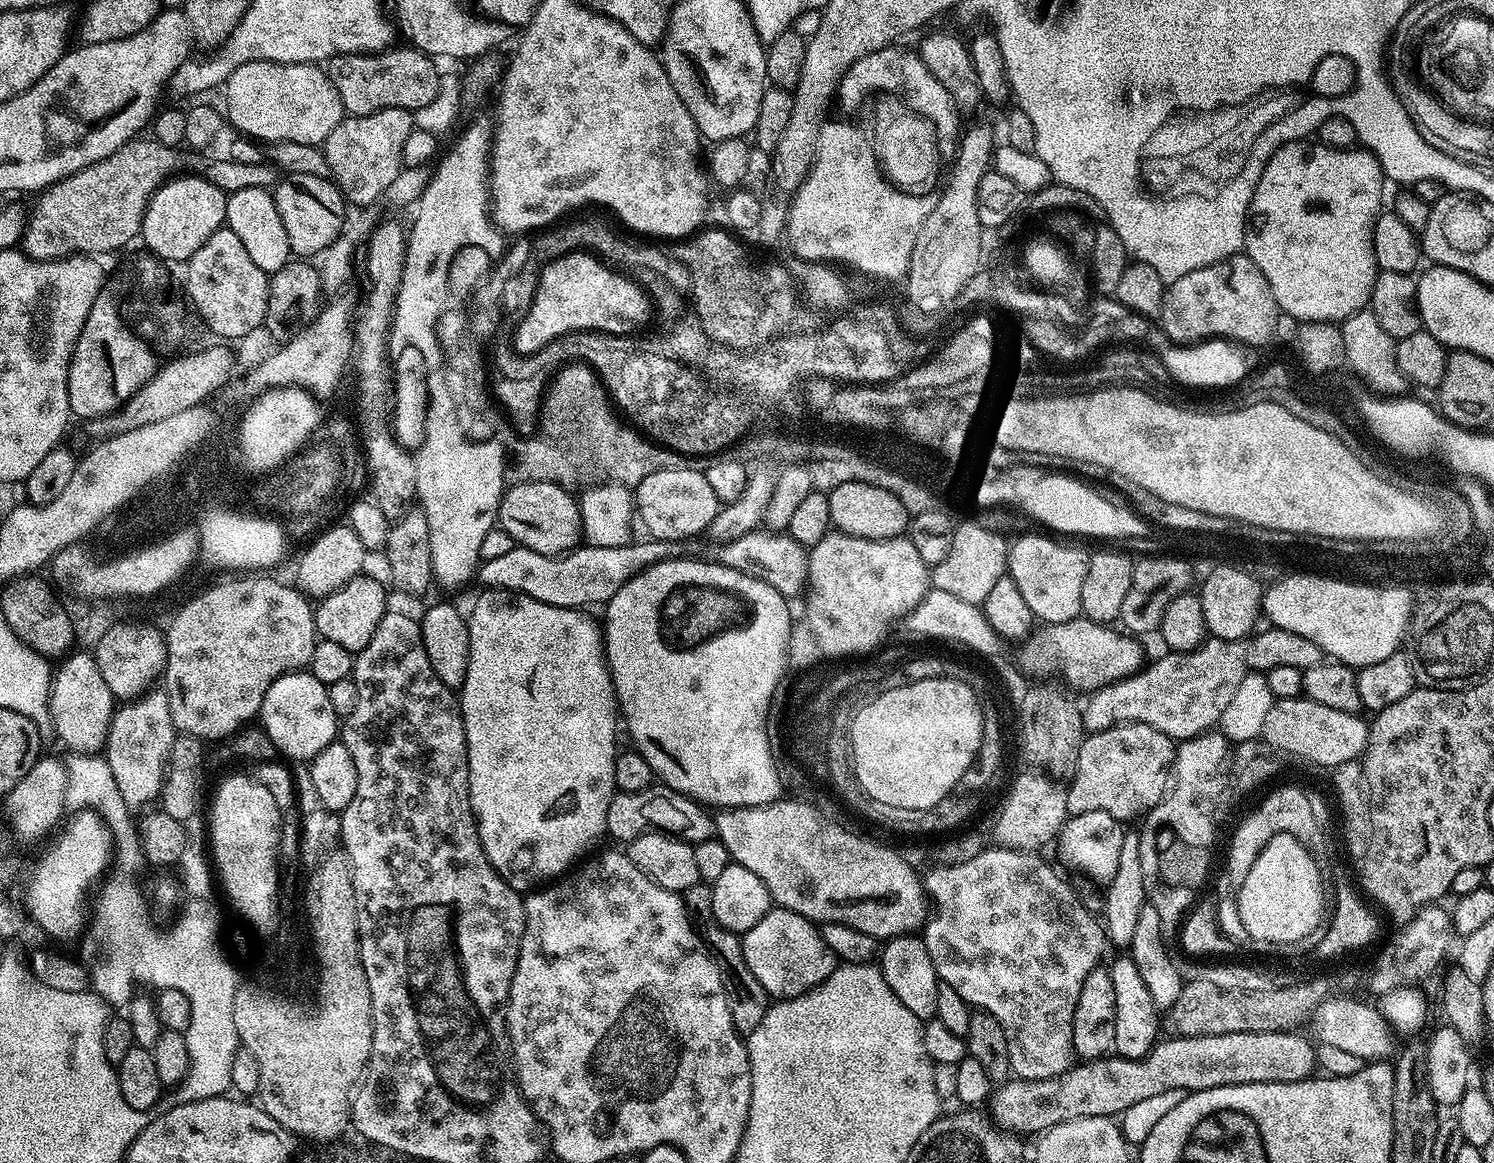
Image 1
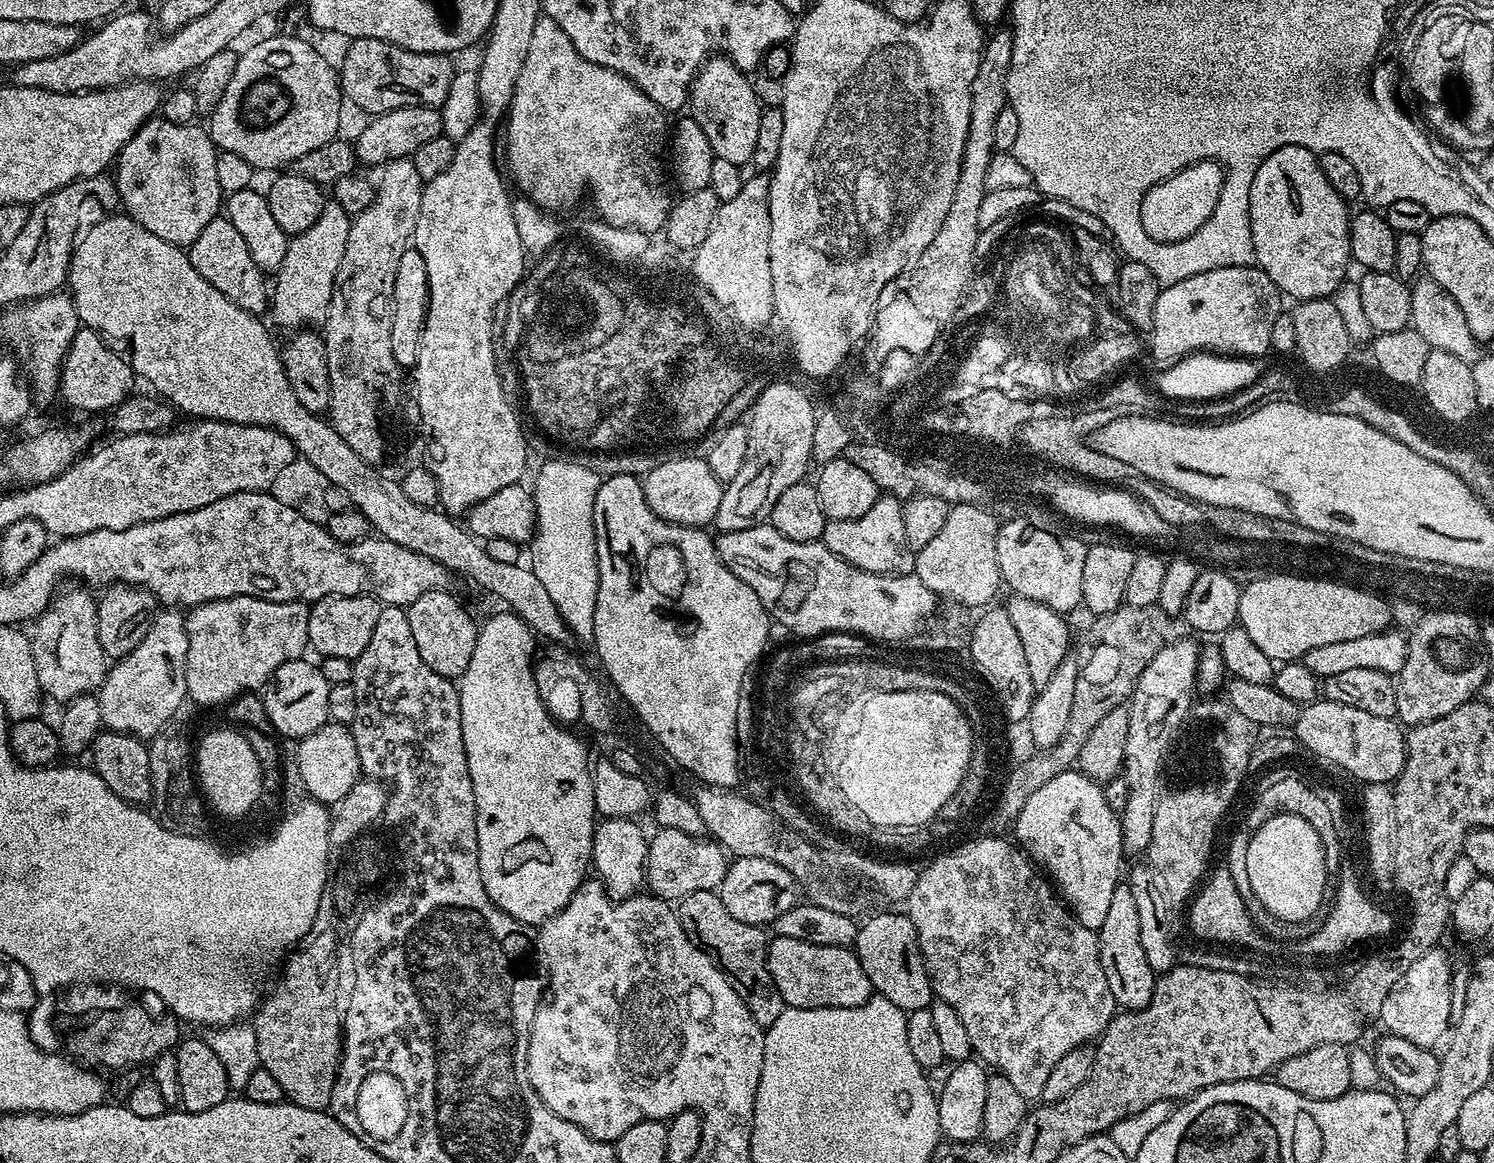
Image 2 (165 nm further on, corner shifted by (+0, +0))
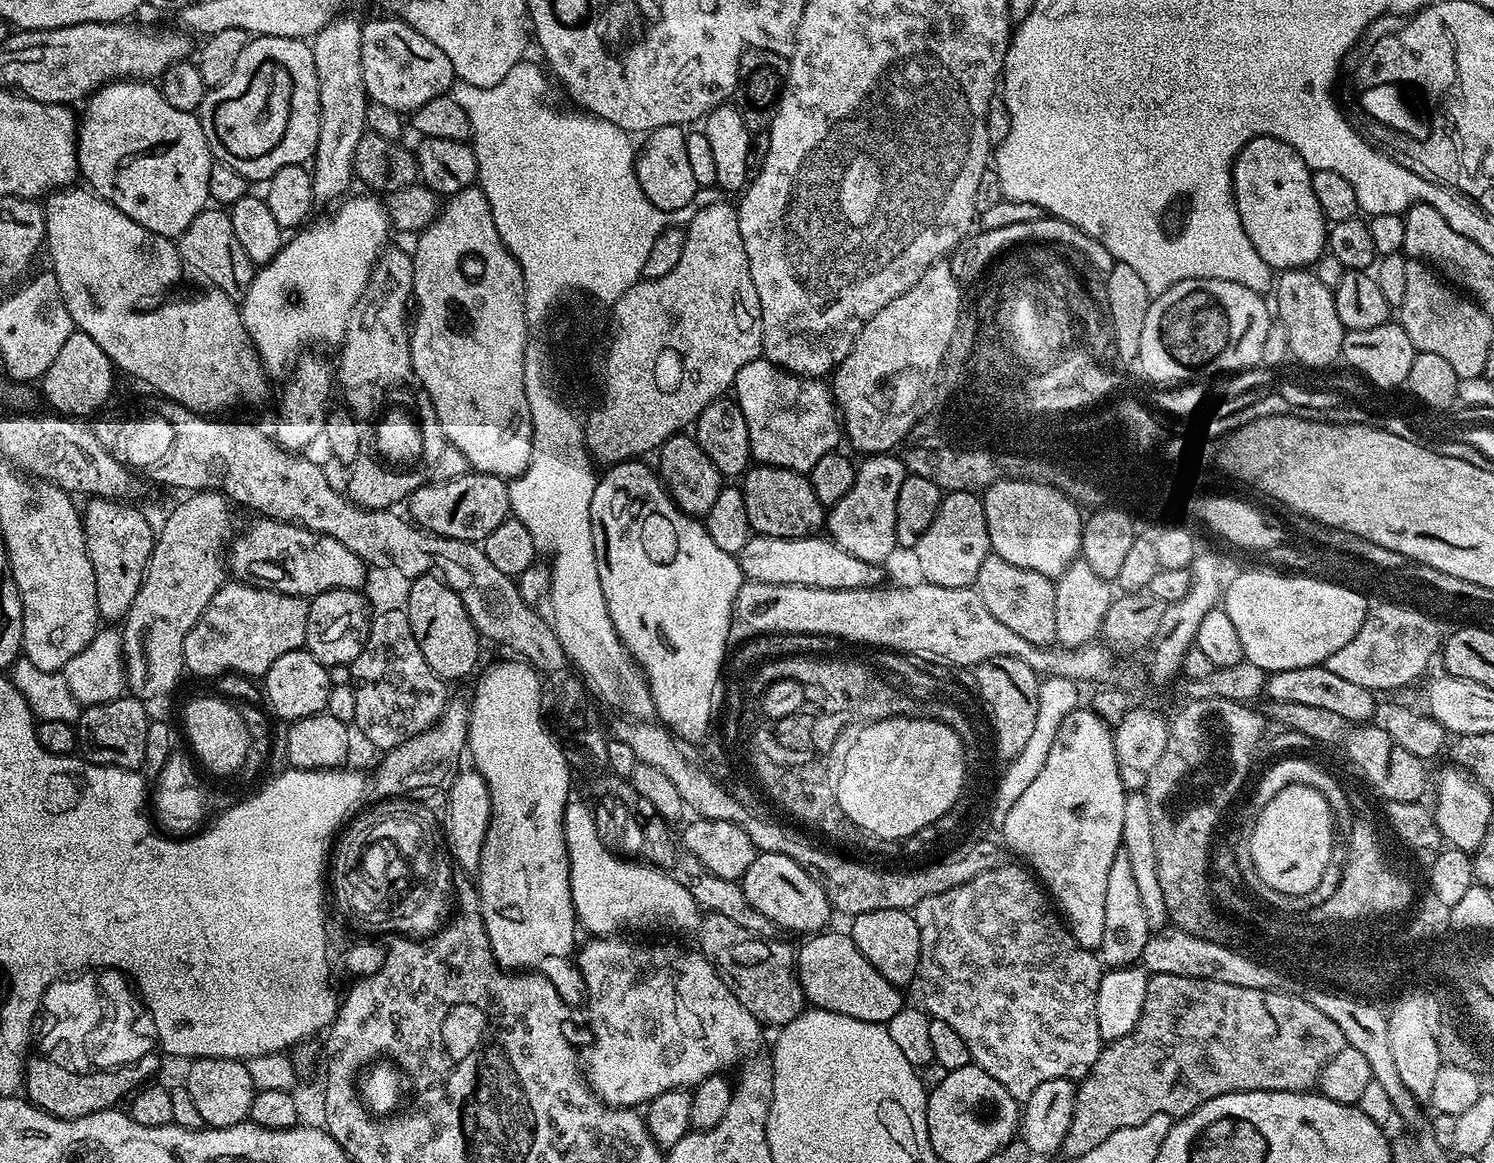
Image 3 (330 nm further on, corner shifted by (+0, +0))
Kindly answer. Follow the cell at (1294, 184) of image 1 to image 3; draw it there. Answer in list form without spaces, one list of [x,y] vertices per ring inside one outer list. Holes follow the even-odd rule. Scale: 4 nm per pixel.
[[[1259,136],[1251,140],[1234,158],[1232,191],[1235,215],[1242,218],[1242,226],[1250,242],[1254,242],[1258,254],[1272,269],[1308,268],[1325,255],[1329,221],[1325,219],[1322,206],[1318,204],[1318,198],[1314,194],[1312,172],[1308,163],[1286,142],[1269,136]]]

